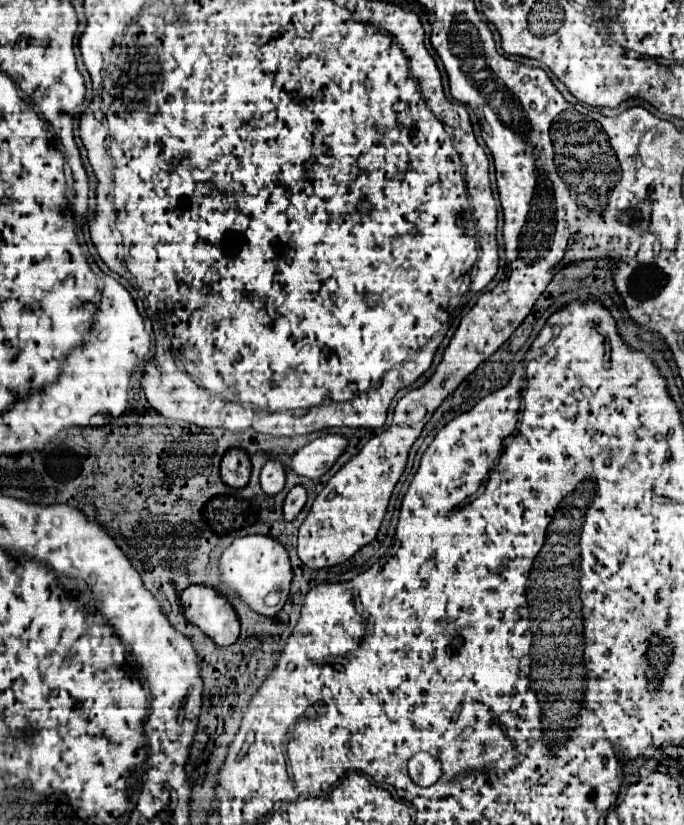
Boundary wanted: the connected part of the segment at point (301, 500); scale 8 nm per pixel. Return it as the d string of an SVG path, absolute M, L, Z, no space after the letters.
M295 486L295 488L289 490L289 494L287 494L287 498L285 498L285 504L283 504L283 516L285 516L287 522L291 522L291 520L299 514L299 510L301 510L303 504L305 504L305 500L307 500L305 488Z

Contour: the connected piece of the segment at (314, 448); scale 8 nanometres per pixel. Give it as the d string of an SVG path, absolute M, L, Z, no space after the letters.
M339 434L321 436L309 442L307 446L299 448L291 456L289 468L299 476L321 478L335 464L335 460L343 454L345 446L347 446L347 440Z

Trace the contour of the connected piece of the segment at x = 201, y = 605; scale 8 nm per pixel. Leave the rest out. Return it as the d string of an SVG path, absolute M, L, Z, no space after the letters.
M189 586L181 594L185 620L205 632L215 646L231 646L239 636L239 620L229 602L207 586Z

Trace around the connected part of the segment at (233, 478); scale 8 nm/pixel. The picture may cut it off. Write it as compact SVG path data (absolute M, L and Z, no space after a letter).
M229 450L221 460L221 480L231 488L245 488L251 474L251 462L247 452Z

